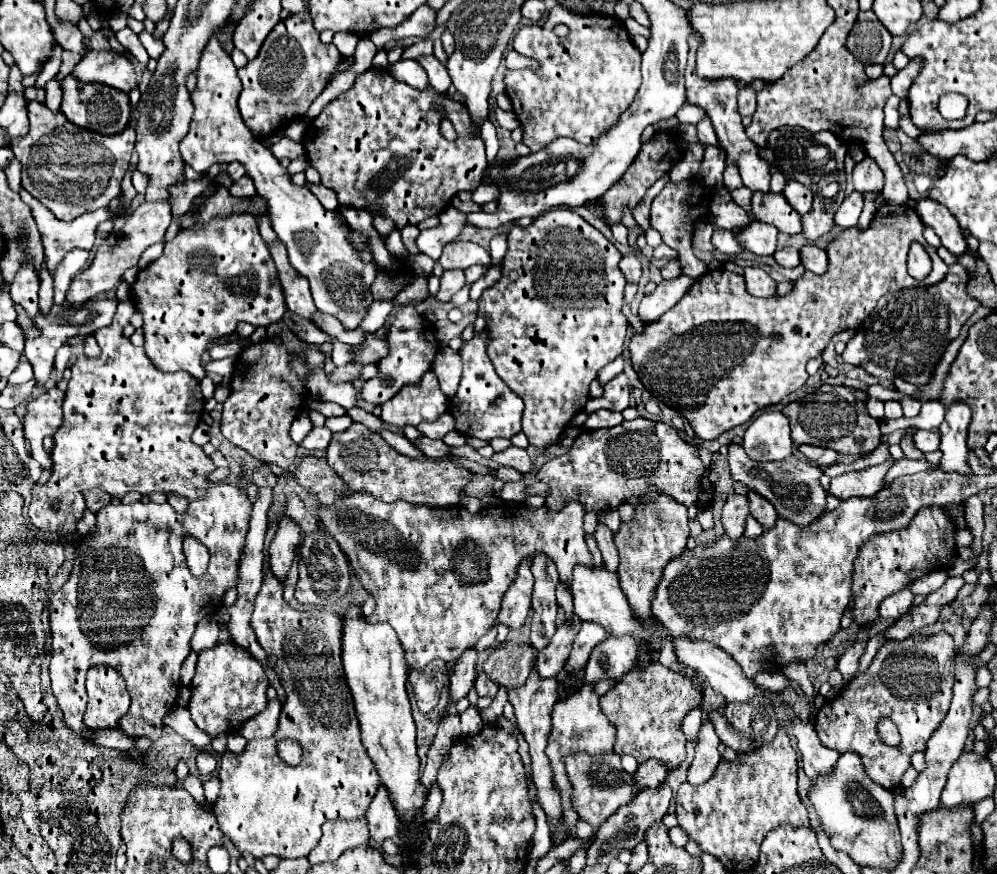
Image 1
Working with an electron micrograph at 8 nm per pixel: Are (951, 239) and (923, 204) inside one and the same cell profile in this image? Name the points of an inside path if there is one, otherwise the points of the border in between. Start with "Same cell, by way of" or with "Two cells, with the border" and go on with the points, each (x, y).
Same cell, by way of (937, 224)

